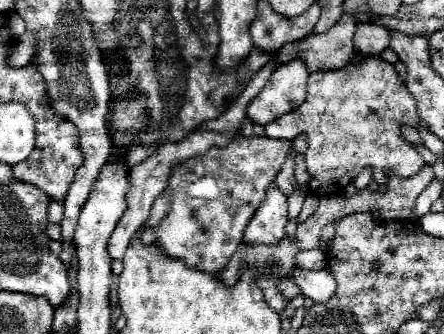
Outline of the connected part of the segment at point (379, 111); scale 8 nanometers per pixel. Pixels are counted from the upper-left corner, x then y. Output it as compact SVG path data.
M368 56L366 62L348 64L344 70L310 74L308 96L298 112L306 118L302 132L308 136L308 150L304 156L310 174L308 190L314 196L340 194L364 168L372 168L374 182L386 184L388 172L408 178L426 164L400 136L402 124L414 126L420 120L416 100L400 82L394 66L380 56Z

